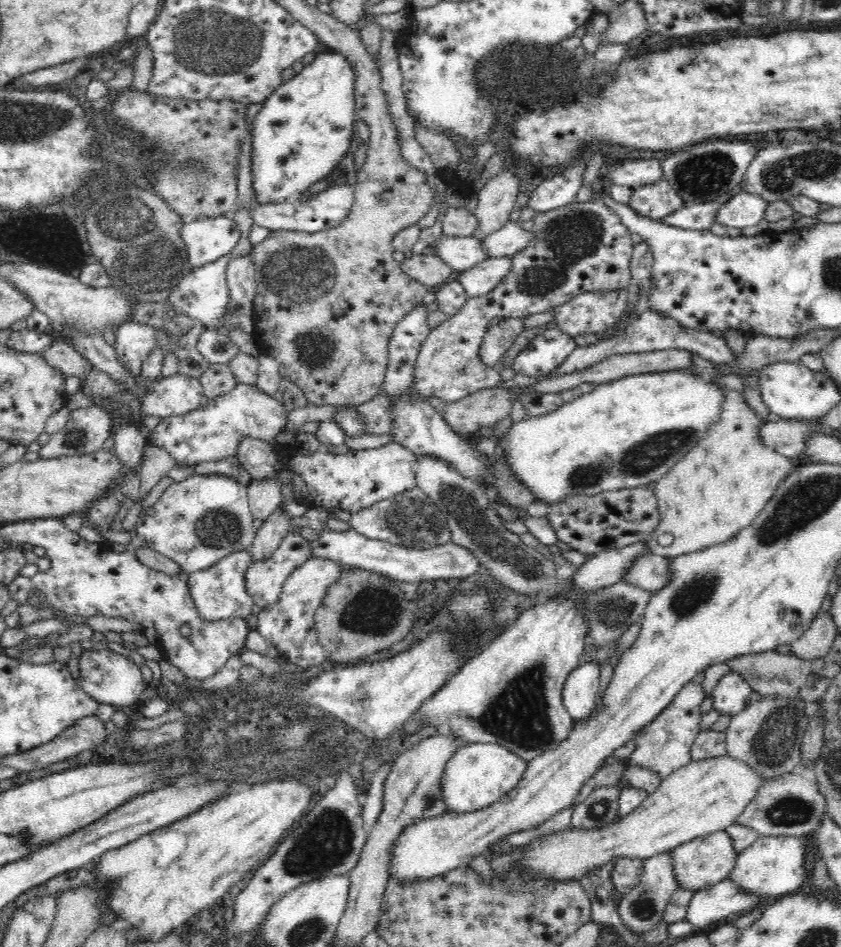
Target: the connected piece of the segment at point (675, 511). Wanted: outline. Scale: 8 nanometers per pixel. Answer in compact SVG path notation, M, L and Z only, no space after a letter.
M724 388L723 392L726 401L722 407L722 414L718 416L718 422L708 428L706 438L698 440L689 454L656 482L654 493L658 499L662 520L646 541L649 552L667 559L676 558L712 544L724 544L726 540L732 540L742 528L750 526L758 518L758 514L774 496L778 486L786 480L786 476L796 470L790 458L762 444L759 430L764 423L750 409L746 400L740 397L740 393Z

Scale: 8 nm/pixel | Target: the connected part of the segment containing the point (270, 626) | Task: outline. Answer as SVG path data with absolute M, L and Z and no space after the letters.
M311 557L291 572L284 583L278 603L270 609L262 609L257 616L257 630L268 644L286 654L288 662L300 665L309 672L314 672L315 666L319 664L329 665L324 647L317 637L314 615L322 605L330 584L334 584L338 576L342 576L342 570L341 564L334 560Z

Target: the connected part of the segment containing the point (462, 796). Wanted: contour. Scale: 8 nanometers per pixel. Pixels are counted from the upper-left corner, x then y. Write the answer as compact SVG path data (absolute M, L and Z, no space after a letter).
M466 743L458 748L458 752L454 752L442 772L442 798L447 803L448 813L475 812L495 804L516 788L526 768L528 761L502 745Z

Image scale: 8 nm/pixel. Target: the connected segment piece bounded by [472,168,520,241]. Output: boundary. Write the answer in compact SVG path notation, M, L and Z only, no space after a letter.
M502 169L492 177L485 187L477 194L475 215L478 228L473 236L481 241L502 228L510 218L510 212L515 209L520 181L513 173Z

